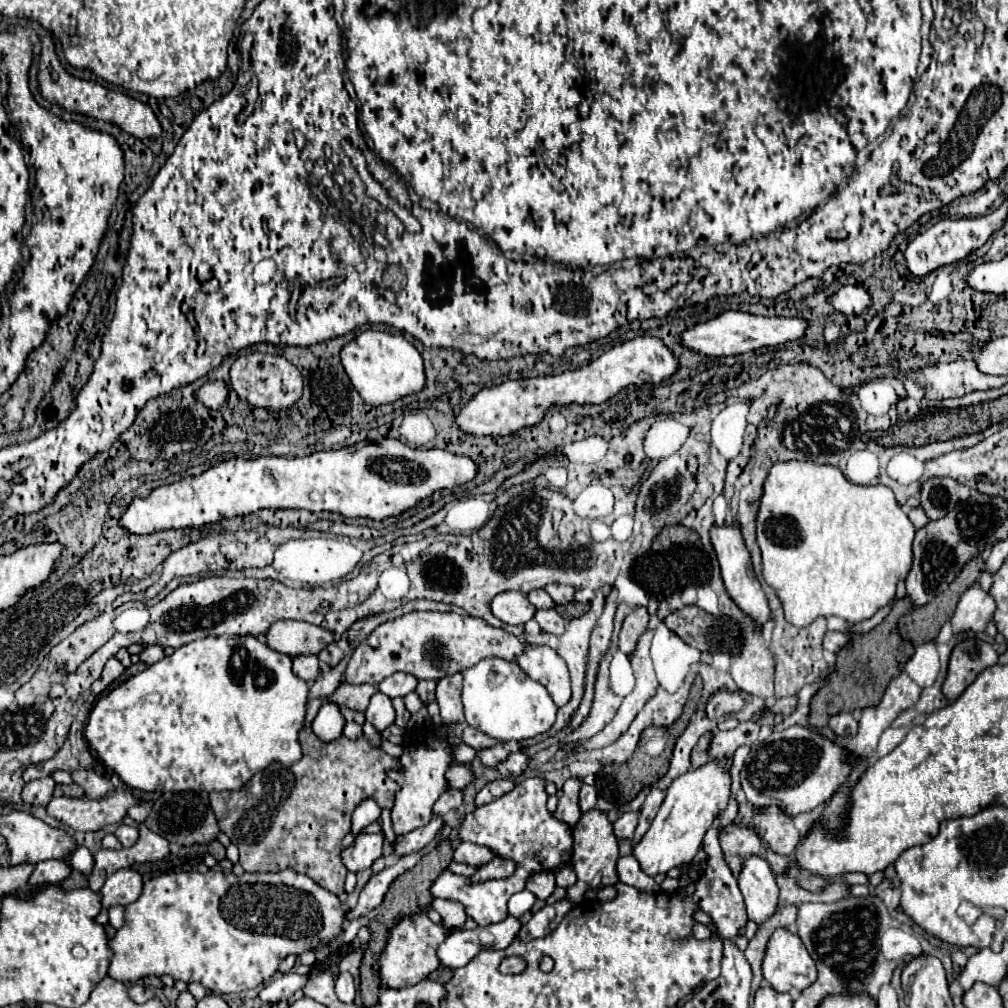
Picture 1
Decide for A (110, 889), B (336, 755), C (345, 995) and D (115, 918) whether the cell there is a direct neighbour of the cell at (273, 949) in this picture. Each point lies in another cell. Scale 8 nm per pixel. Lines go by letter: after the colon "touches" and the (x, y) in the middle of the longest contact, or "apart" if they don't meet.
A: touches (137, 898)
B: touches (299, 873)
C: apart
D: touches (123, 919)

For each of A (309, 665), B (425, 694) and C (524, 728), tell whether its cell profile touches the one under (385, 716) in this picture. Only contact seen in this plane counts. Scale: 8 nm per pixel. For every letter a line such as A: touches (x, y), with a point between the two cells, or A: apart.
A: apart
B: apart
C: apart

